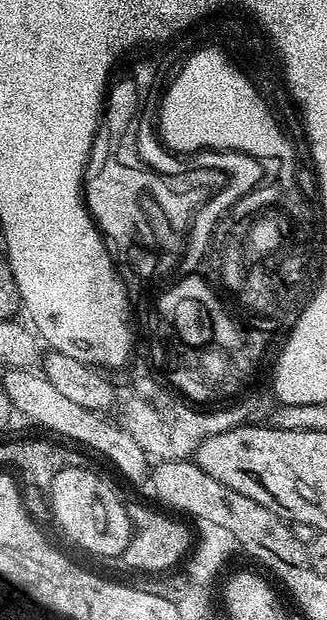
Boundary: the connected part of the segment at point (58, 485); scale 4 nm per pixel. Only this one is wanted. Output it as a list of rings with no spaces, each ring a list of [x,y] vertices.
[[[94,468],[67,469],[52,481],[51,512],[53,521],[68,542],[80,545],[99,557],[122,558],[127,544],[131,542],[133,526],[127,514],[125,501],[103,477],[94,473]]]

